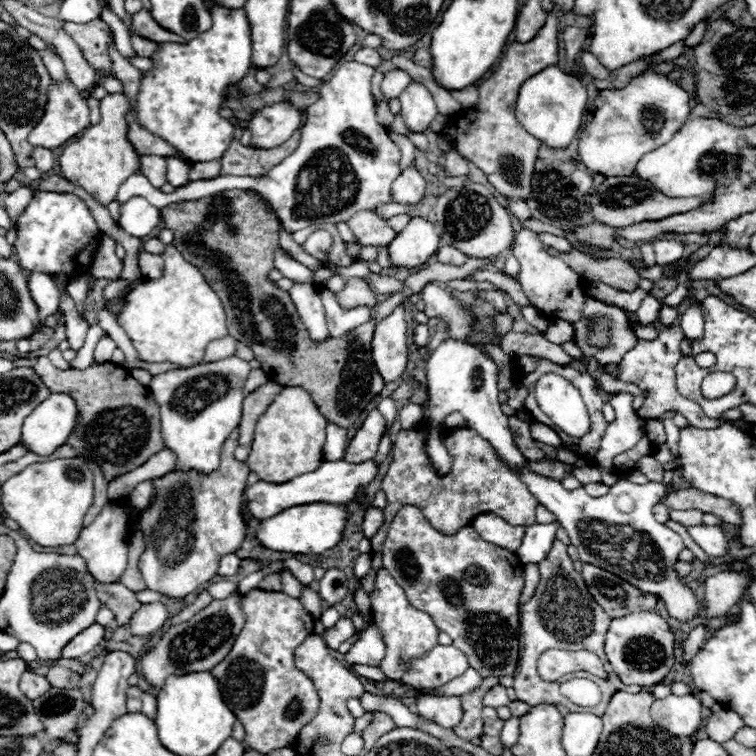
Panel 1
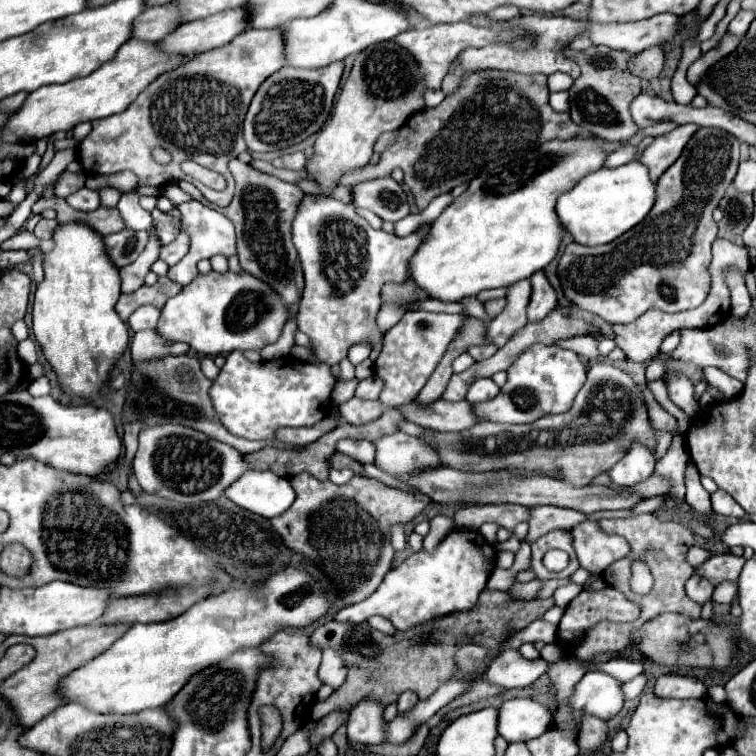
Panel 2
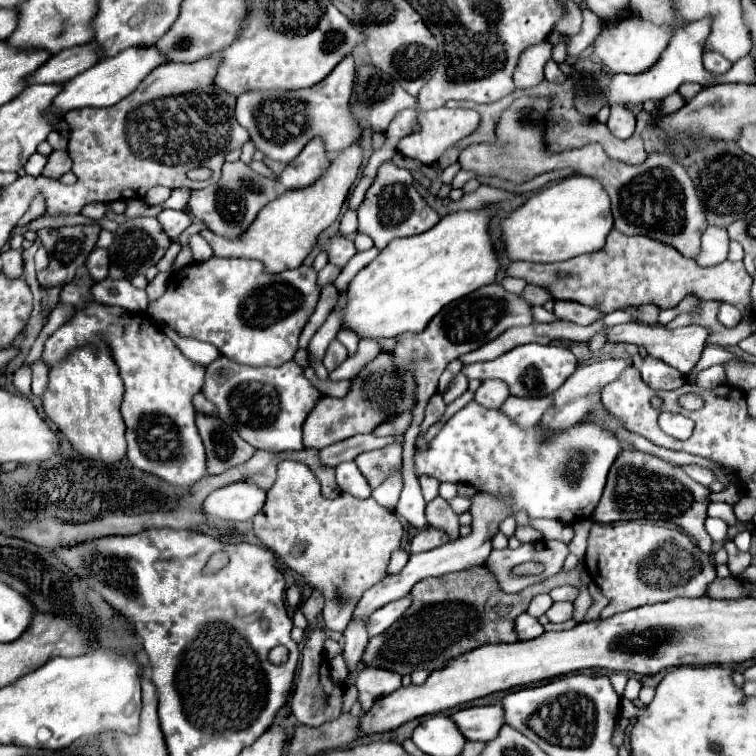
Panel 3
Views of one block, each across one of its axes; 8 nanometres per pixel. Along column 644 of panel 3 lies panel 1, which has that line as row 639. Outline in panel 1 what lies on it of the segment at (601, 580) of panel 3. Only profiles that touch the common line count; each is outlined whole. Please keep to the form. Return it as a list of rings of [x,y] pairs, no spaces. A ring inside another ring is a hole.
[[[556,540],[552,546],[552,554],[548,554],[548,558],[540,562],[538,568],[540,568],[540,584],[532,600],[520,606],[520,630],[522,630],[524,648],[518,660],[516,676],[514,676],[514,690],[516,690],[518,700],[528,702],[530,706],[540,704],[540,702],[552,702],[552,704],[564,704],[572,712],[576,710],[576,704],[572,704],[568,698],[560,694],[560,684],[570,678],[562,678],[558,682],[544,682],[538,676],[536,662],[542,652],[550,648],[560,648],[560,650],[590,650],[604,664],[608,664],[606,654],[604,654],[604,634],[612,618],[588,594],[582,574],[578,574],[572,566],[572,560],[566,552],[566,544]]]

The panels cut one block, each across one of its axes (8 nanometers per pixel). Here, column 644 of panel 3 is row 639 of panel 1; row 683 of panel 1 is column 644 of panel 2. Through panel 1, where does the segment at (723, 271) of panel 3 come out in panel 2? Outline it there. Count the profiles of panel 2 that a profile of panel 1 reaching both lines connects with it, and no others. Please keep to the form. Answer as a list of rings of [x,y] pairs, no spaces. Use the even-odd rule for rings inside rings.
[[[700,128],[686,144],[680,158],[660,176],[656,184],[656,202],[644,222],[640,222],[642,228],[632,228],[618,240],[604,246],[590,248],[574,242],[568,244],[558,260],[558,280],[566,300],[612,324],[634,322],[650,308],[658,308],[662,312],[682,312],[698,306],[710,288],[710,246],[718,232],[712,212],[736,176],[740,156],[738,146],[738,138],[728,132],[718,128]]]

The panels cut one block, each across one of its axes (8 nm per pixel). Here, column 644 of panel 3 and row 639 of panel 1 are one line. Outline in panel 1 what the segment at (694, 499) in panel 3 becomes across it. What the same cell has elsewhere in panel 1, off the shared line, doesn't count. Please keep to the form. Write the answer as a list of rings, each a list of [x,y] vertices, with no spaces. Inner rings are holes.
[[[404,506],[390,530],[388,538],[384,540],[382,546],[382,568],[386,568],[396,582],[404,588],[408,602],[412,606],[424,610],[426,614],[432,614],[438,630],[446,632],[452,640],[454,646],[464,650],[468,664],[488,676],[512,676],[518,664],[518,654],[520,654],[520,624],[518,624],[518,596],[524,586],[524,576],[522,576],[522,562],[518,556],[510,550],[492,546],[490,542],[482,540],[480,534],[468,526],[462,528],[460,532],[452,536],[444,536],[438,530],[434,530],[426,518],[420,514],[416,506]]]

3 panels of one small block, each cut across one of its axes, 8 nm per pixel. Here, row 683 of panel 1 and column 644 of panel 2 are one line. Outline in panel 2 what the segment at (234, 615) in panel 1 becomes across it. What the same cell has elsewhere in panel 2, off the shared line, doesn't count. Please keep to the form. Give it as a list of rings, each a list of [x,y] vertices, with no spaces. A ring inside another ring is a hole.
[[[684,124],[684,126],[676,126],[672,132],[656,136],[652,140],[652,144],[648,144],[640,156],[640,162],[646,164],[646,168],[650,170],[650,180],[656,182],[668,166],[672,166],[676,162],[676,158],[680,156],[682,148],[686,146],[686,142],[690,140],[690,136],[698,130],[696,124]]]

